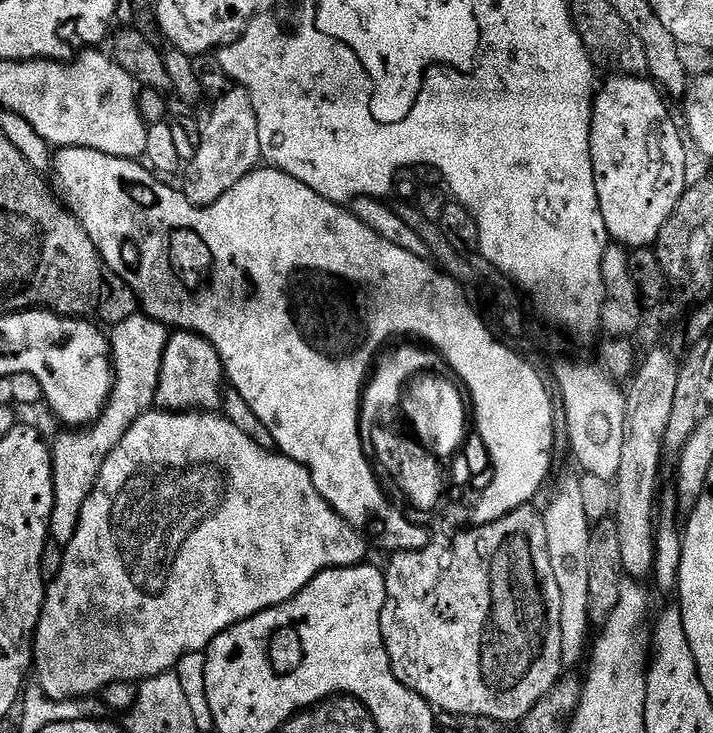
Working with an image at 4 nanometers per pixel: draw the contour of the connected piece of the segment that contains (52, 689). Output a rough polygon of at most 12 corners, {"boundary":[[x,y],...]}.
{"boundary":[[212,410],[106,458],[32,645],[143,682],[365,563],[303,464]]}

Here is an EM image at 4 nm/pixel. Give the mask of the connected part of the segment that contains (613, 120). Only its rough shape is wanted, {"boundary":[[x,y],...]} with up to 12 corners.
{"boundary":[[651,79],[594,96],[590,154],[609,237],[655,245],[690,183]]}

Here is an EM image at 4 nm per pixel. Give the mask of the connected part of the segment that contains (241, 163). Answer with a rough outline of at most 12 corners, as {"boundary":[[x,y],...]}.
{"boundary":[[232,86],[203,125],[182,195],[205,208],[261,163],[250,94]]}

